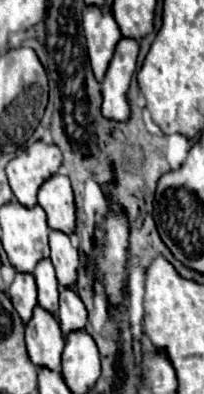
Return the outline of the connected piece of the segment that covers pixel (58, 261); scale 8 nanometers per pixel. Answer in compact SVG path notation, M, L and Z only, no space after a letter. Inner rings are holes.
M61 231L49 233L49 245L51 245L51 263L57 273L57 281L61 287L73 289L77 283L77 269L79 269L79 251L73 247L71 237Z

